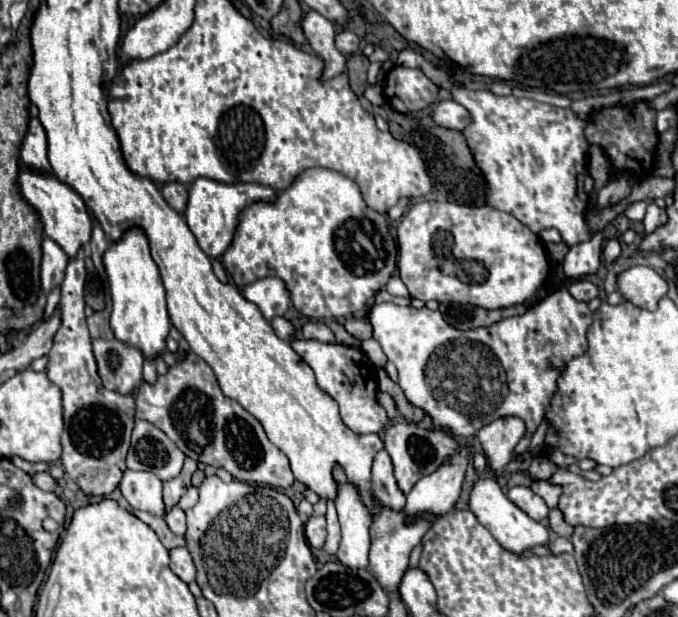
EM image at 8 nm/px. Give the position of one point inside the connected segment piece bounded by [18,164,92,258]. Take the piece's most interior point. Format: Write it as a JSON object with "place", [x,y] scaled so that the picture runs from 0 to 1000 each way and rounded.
{"place":[93,345]}

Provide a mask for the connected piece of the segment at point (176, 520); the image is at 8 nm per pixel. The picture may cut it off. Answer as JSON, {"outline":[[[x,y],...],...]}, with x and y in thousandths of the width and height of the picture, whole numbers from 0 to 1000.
{"outline":[[[257,823],[251,833],[245,833],[245,849],[251,853],[251,859],[257,862],[257,865],[271,865],[274,862],[274,836],[271,836],[271,827],[268,823]]]}

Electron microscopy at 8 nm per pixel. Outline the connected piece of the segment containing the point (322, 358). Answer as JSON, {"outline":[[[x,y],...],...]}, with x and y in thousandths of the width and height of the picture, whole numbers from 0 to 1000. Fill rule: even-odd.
{"outline":[[[431,548],[428,561],[463,600],[469,629],[501,655],[504,684],[516,697],[522,697],[522,703],[560,700],[569,690],[572,684],[569,665],[555,648],[558,622],[552,613],[552,593],[531,564],[519,564],[507,558],[478,558],[469,551],[448,551],[448,548],[445,551]]]}

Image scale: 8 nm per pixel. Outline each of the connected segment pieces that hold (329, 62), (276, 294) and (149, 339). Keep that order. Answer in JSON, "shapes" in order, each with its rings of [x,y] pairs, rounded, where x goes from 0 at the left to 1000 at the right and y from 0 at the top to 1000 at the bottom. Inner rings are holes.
{"shapes":[[[[454,16],[445,26],[445,49],[448,49],[448,58],[454,62],[460,81],[481,104],[478,126],[499,123],[510,110],[510,94],[493,75],[493,58],[496,58],[493,39],[487,32],[481,32],[475,23],[469,23],[466,16]]],[[[413,451],[378,454],[375,460],[360,467],[357,480],[366,489],[378,493],[395,522],[407,512],[419,512],[419,506],[428,496],[428,476]]],[[[195,370],[174,392],[165,392],[153,412],[153,431],[168,493],[162,512],[162,532],[168,538],[168,548],[204,564],[215,583],[227,583],[245,567],[245,548],[254,525],[245,502],[236,441],[221,415],[212,376],[206,370]]]]}

